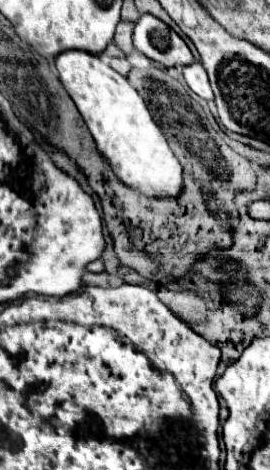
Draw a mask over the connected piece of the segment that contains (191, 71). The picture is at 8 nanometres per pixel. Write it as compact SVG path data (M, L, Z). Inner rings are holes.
M192 62L192 64L184 66L184 78L186 78L188 86L192 88L192 92L196 92L200 98L204 98L204 100L214 98L210 82L208 82L208 74L206 74L202 62Z

